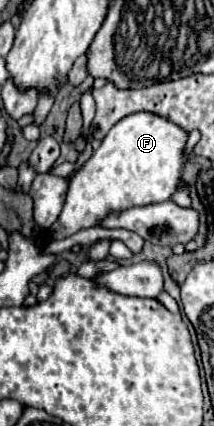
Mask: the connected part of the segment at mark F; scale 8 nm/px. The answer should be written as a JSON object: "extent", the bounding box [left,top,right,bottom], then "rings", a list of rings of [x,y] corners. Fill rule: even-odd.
{"extent":[51,111,187,239],"rings":[[[139,111],[123,117],[111,127],[91,159],[73,175],[65,207],[51,227],[53,237],[65,239],[79,229],[99,225],[111,211],[171,199],[179,189],[185,167],[185,143],[187,131],[161,115]]]}

